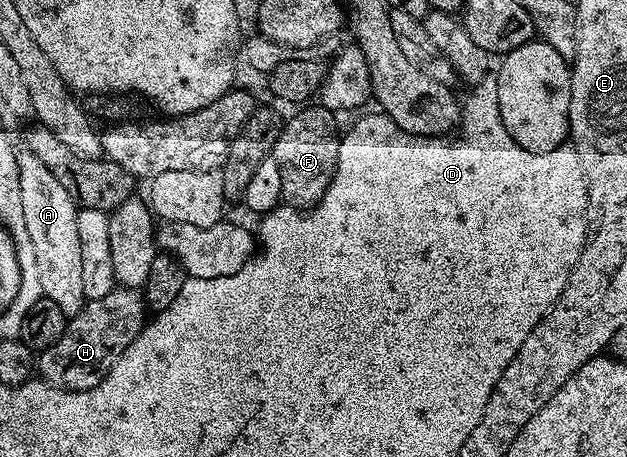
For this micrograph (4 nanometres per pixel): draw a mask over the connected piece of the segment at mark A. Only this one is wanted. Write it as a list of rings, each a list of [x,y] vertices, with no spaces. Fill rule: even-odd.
[[[31,151],[18,153],[20,170],[19,200],[24,207],[25,227],[33,242],[34,257],[40,270],[41,290],[68,318],[81,311],[88,298],[85,294],[85,281],[81,275],[81,234],[77,234],[77,214],[79,208],[75,200],[53,178],[49,166],[41,162]]]

